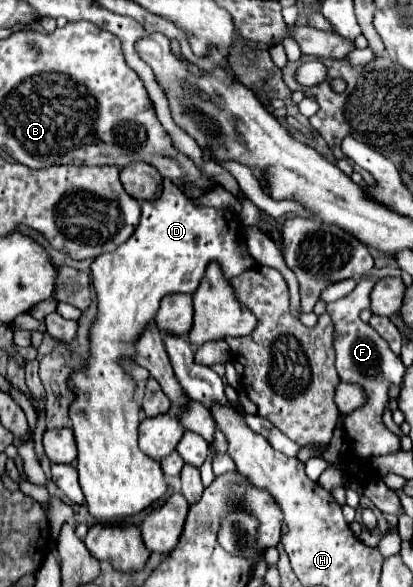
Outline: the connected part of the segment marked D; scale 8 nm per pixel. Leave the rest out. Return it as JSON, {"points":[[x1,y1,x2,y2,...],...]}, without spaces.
{"points":[[164,178,164,190,160,198,142,204,142,218,132,238,128,238,124,246,118,246,114,252,100,254,92,262,92,278,98,294,98,314,94,326,90,328,92,358,88,360,88,366,84,370,78,370,70,376,70,384,76,394,76,400,70,406,70,420,78,444,76,470,80,474,80,486,86,496,88,512,98,522,114,522,140,514,168,492,168,484,160,464,144,456,144,452,138,448,140,418,138,418,138,404,132,398,136,382,132,380,130,374,122,370,118,360,130,358,134,354,132,344,144,330,144,326,156,316,160,300,166,294,174,292,194,292,200,286,210,262,220,264,220,270,226,280,232,280,244,270,256,266,254,258,248,252,240,250,240,218,236,212,224,208,194,206,190,198,184,198,184,192,168,178]]}

